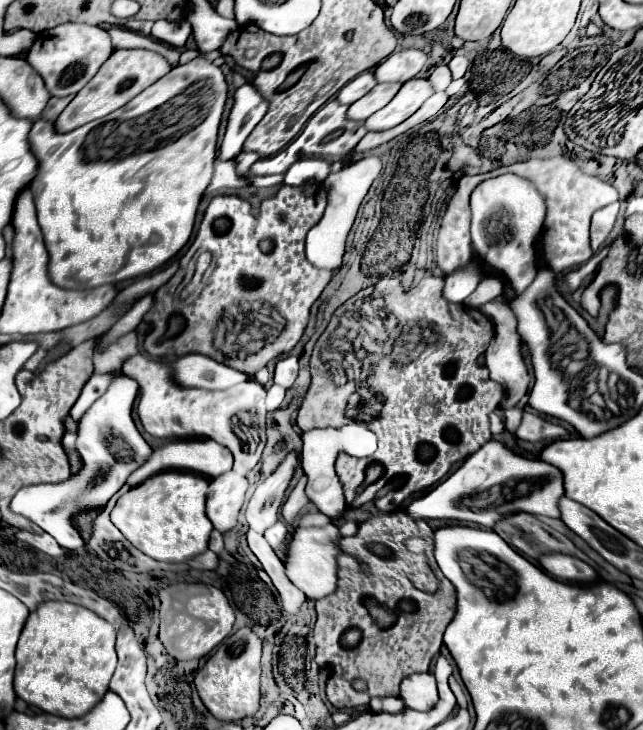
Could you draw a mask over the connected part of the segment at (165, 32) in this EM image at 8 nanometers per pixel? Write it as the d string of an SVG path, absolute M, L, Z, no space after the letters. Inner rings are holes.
M159 20L159 22L155 22L151 34L155 38L163 40L169 46L183 48L185 42L187 42L187 38L191 36L191 28L189 28L189 22L167 22L167 20Z

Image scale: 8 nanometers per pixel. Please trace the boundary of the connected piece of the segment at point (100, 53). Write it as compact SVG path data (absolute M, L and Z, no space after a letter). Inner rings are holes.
M61 24L41 32L37 38L39 40L27 52L27 60L43 76L51 96L75 96L113 54L111 38L99 26Z

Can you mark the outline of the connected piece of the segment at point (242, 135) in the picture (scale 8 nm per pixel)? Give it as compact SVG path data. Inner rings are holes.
M249 82L239 86L235 90L235 104L229 114L227 134L223 138L219 158L223 160L235 158L241 152L247 136L253 132L257 122L265 116L265 112L267 112L267 102L261 98L261 94Z

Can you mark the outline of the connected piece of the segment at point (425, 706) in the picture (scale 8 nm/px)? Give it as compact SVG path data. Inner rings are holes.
M430 672L411 674L401 682L401 700L411 710L431 710L438 699L436 680Z

